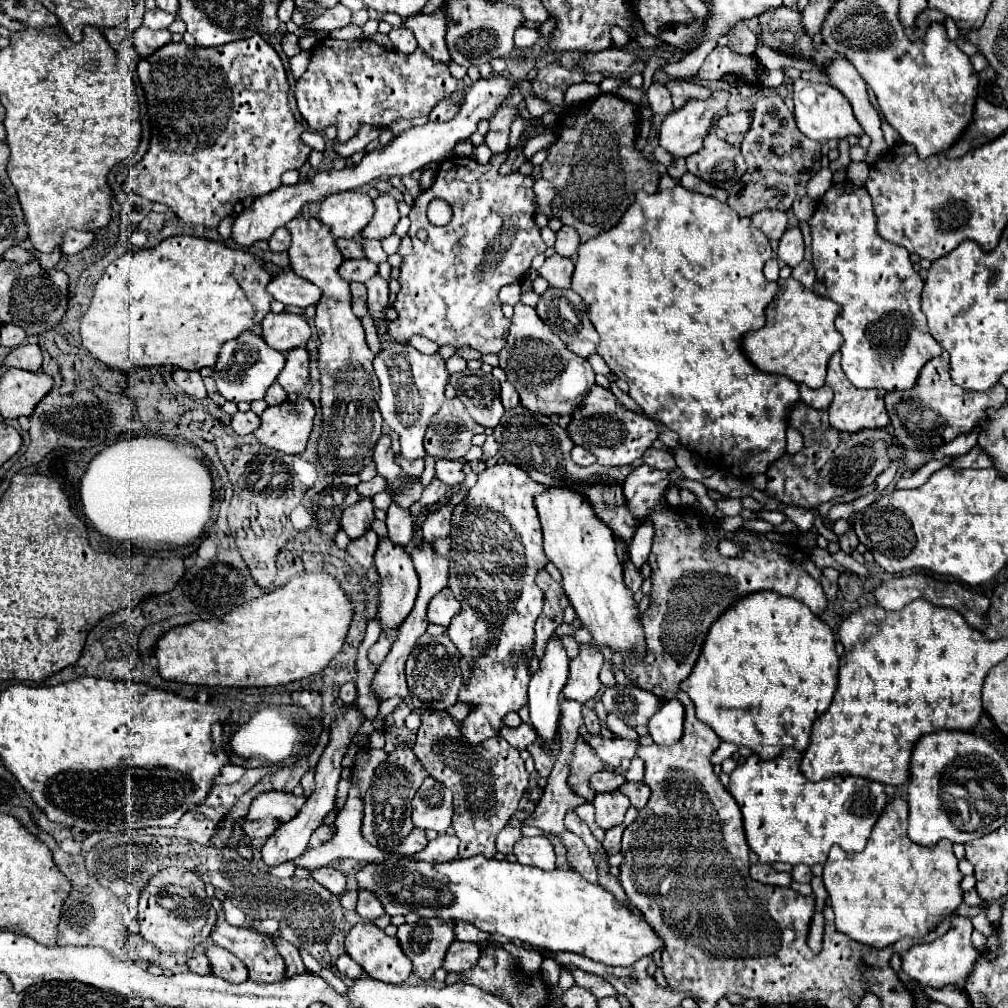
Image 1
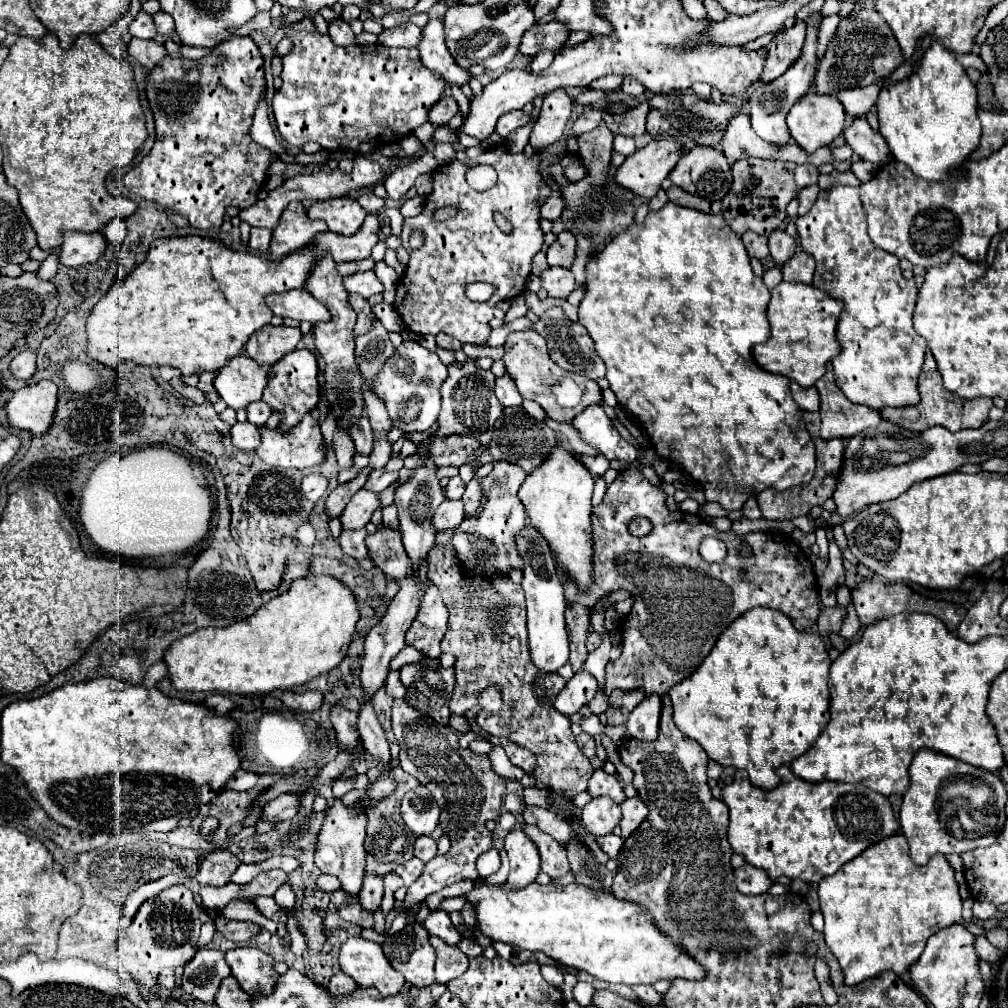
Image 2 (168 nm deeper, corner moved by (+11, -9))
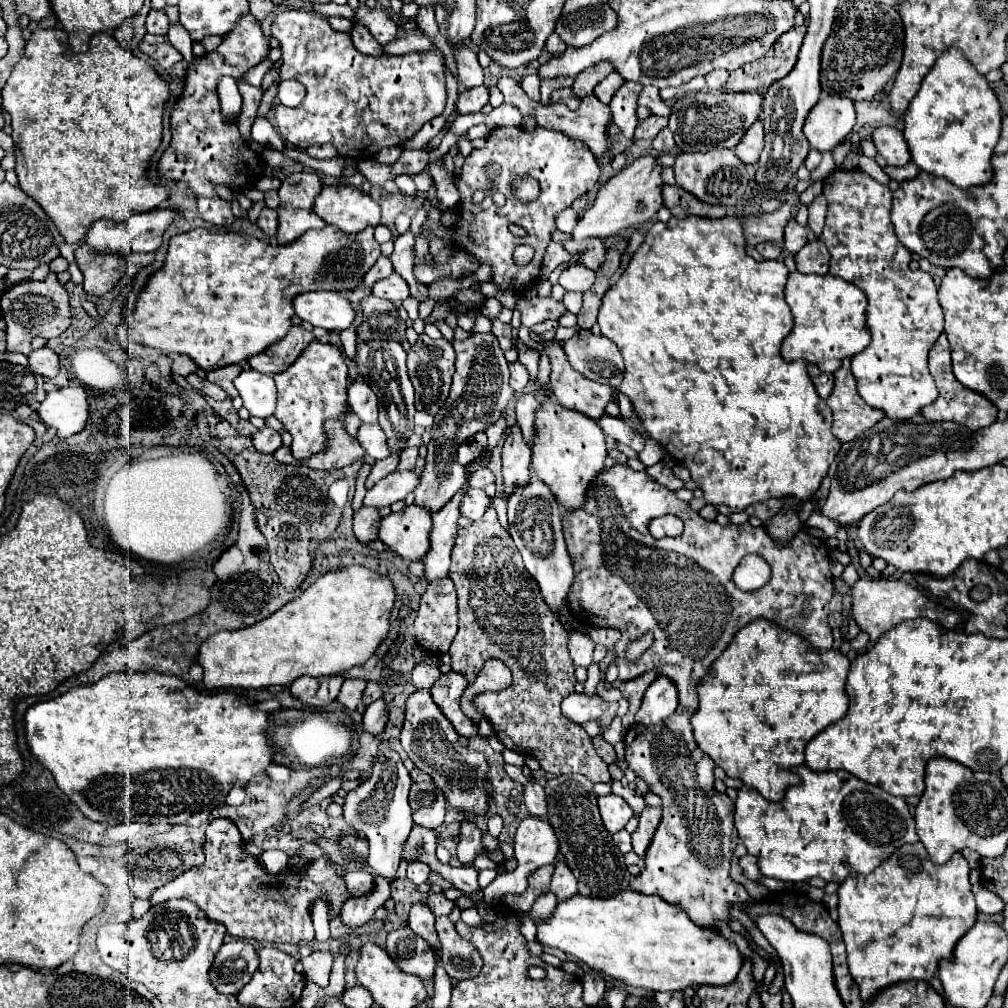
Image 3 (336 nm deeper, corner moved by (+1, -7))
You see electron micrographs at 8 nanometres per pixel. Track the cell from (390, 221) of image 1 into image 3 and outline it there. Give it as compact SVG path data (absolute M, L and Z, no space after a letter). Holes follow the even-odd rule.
M326 226L322 230L308 230L306 234L302 234L302 238L286 244L286 246L270 246L270 242L264 242L264 240L258 240L258 238L252 238L248 234L240 234L234 232L225 232L224 230L216 230L216 228L196 228L196 230L190 230L190 232L184 232L184 234L178 234L170 240L168 244L168 254L166 254L166 260L162 264L160 270L156 270L154 274L148 276L148 282L146 286L140 290L138 294L138 300L134 304L132 310L128 310L128 306L124 304L124 310L122 310L122 322L120 326L116 326L116 334L118 334L118 328L122 326L128 326L130 328L130 336L134 342L142 344L142 346L150 346L150 348L156 348L164 354L186 354L190 356L196 366L200 366L204 372L208 370L216 370L216 368L222 368L222 366L228 366L228 364L238 364L242 360L248 360L252 358L254 354L262 352L266 346L270 346L272 342L278 342L280 338L284 338L284 334L288 332L290 328L290 318L294 316L294 308L290 306L292 298L298 296L298 294L304 294L304 292L314 292L314 290L334 290L334 292L344 292L344 290L352 290L356 288L360 282L362 282L362 274L366 274L366 270L370 270L370 266L374 266L374 262L378 260L380 256L380 244L374 240L374 226L368 226L366 230L358 232L358 234L346 234L342 232L340 228L334 228L334 226Z

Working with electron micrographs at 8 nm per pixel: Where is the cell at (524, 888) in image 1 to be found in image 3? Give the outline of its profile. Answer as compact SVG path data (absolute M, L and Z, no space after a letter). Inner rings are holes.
M624 890L610 898L574 894L566 900L560 900L552 916L540 920L536 928L538 928L536 940L540 944L550 948L560 948L562 952L584 962L598 974L616 978L626 986L644 988L650 992L684 990L688 986L702 986L702 984L724 986L736 978L742 966L742 956L738 948L732 942L728 942L724 936L696 926L682 908L664 902L660 896L646 896L634 890Z

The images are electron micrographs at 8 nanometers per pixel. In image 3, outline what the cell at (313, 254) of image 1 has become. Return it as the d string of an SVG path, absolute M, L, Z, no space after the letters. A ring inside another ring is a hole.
M294 172L284 176L278 196L282 206L278 208L278 234L280 246L300 238L310 228L322 228L326 222L314 212L314 200L322 190L322 182L316 174Z

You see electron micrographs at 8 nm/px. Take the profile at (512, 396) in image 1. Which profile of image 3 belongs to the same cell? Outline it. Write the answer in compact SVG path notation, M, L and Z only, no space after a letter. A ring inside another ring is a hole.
M520 362L510 364L510 386L514 388L514 392L522 392L526 384L528 384L528 370Z

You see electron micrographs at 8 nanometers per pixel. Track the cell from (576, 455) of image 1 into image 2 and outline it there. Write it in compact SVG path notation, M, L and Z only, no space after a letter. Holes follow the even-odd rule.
M580 456L580 460L588 470L592 470L594 476L600 476L610 468L610 460L604 460L604 456Z

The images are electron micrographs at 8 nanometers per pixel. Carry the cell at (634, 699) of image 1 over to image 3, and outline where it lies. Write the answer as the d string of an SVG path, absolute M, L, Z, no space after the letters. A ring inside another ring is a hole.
M650 670L650 672L646 672L646 674L642 674L640 678L634 678L634 680L630 680L630 682L624 682L624 684L620 686L620 692L622 692L624 698L630 702L630 710L628 710L628 714L622 718L622 726L624 726L624 728L630 728L630 726L634 724L634 714L636 714L638 708L640 708L640 702L642 702L642 698L644 698L644 692L646 692L646 688L648 688L656 678L658 678L658 674L656 674L654 670Z

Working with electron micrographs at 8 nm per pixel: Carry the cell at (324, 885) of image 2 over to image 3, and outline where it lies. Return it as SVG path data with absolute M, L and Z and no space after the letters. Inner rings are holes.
M356 870L356 872L348 872L344 876L346 888L350 894L368 894L372 890L372 874L368 870Z

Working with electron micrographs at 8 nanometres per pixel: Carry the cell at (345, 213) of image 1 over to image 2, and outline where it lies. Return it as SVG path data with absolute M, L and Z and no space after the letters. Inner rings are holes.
M340 196L336 200L320 200L308 208L308 216L312 220L324 220L328 230L352 236L364 222L366 210L358 204L358 200L350 196Z

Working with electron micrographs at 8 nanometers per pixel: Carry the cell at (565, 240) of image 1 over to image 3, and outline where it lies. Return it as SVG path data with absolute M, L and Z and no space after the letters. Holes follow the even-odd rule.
M586 238L584 242L568 240L564 244L564 248L572 256L570 264L578 262L582 266L588 266L590 270L596 270L602 264L602 258L604 258L604 252L606 252L604 242L598 240L598 238Z

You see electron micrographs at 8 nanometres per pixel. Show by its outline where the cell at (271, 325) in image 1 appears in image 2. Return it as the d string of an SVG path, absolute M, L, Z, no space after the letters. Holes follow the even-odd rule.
M264 326L246 344L246 356L256 360L260 366L276 364L284 354L296 350L302 334L300 328L290 326Z

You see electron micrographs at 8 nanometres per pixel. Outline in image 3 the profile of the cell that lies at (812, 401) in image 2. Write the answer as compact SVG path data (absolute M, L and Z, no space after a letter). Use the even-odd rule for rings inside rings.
M808 366L808 374L810 374L810 380L812 380L814 388L818 390L818 396L822 400L828 400L830 392L832 392L832 384L834 384L832 374L822 374L816 366Z

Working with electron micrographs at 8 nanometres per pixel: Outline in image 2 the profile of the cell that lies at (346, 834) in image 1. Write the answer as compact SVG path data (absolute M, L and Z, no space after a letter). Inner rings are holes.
M412 858L412 860L406 862L404 866L398 866L398 868L396 868L396 874L404 880L406 886L410 886L410 884L422 874L422 868L424 868L424 864L422 864L418 858Z

